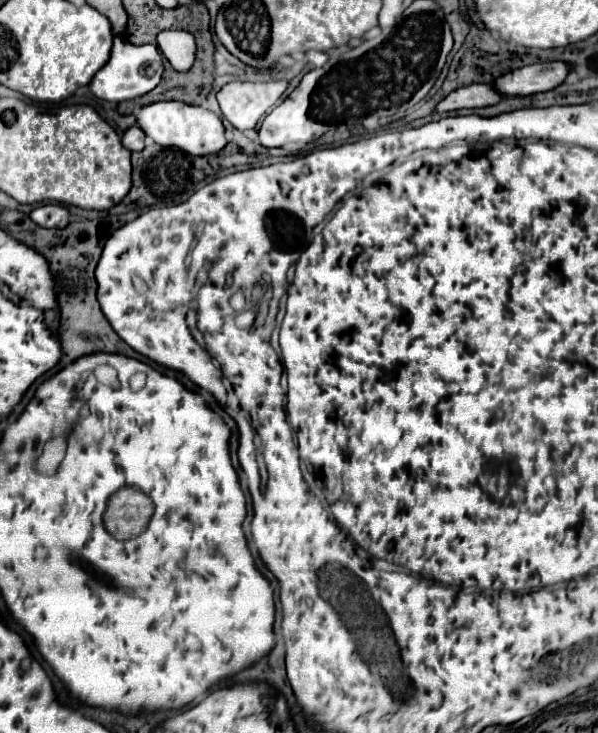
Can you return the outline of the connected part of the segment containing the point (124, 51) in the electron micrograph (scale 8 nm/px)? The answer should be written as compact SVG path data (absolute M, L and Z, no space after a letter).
M116 37L114 39L114 47L110 53L108 63L92 77L90 81L90 91L104 101L112 101L112 103L120 103L120 101L128 101L128 99L136 99L148 91L152 91L162 77L162 55L158 53L158 49L154 45L132 45L130 41L126 41L124 37Z

